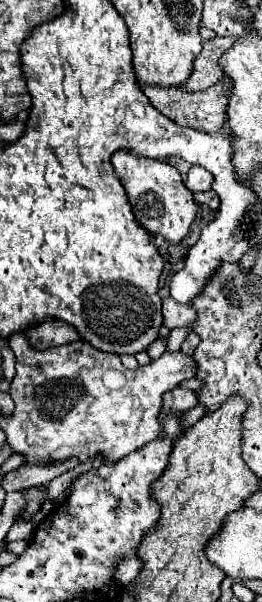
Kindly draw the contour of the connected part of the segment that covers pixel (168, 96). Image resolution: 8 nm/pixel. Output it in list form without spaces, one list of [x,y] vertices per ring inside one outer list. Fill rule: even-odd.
[[[221,77],[221,81],[217,81],[213,87],[195,93],[182,92],[181,89],[176,87],[162,88],[160,86],[146,86],[143,92],[149,97],[151,105],[157,111],[161,111],[165,117],[175,121],[177,125],[207,131],[207,133],[215,133],[225,125],[225,107],[229,103],[231,87],[231,79]]]

